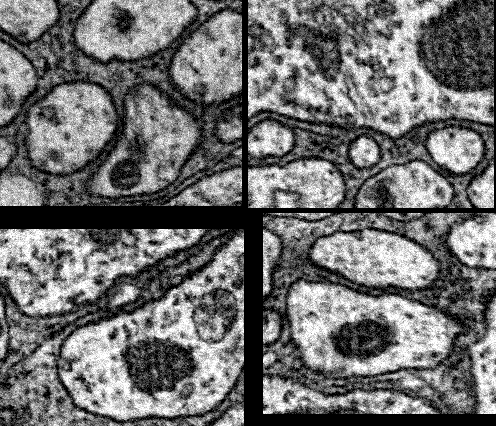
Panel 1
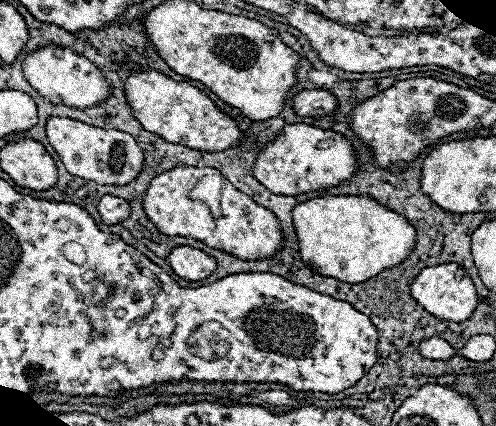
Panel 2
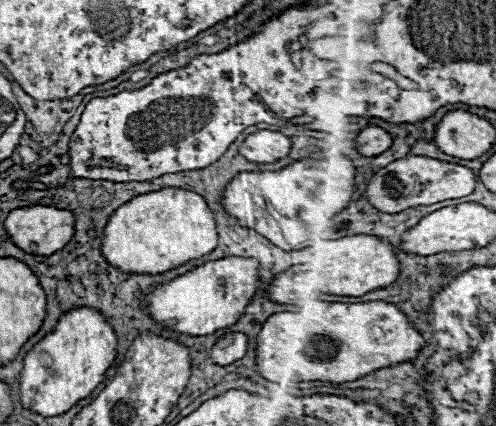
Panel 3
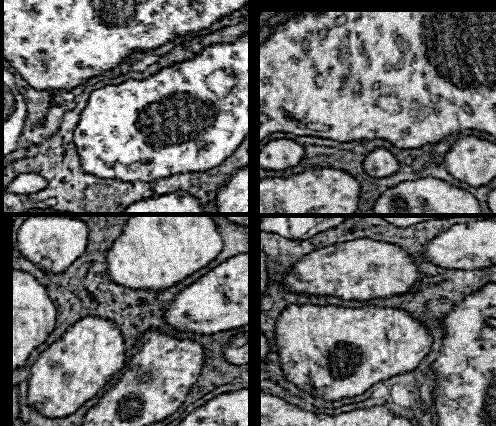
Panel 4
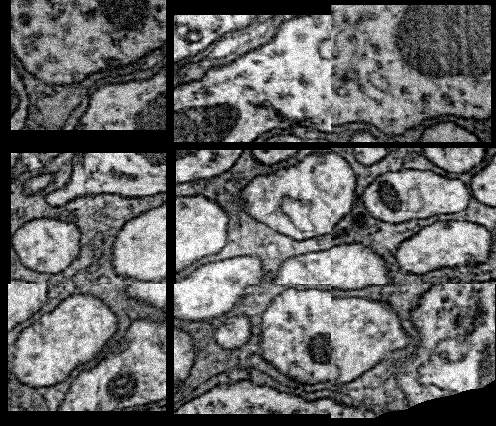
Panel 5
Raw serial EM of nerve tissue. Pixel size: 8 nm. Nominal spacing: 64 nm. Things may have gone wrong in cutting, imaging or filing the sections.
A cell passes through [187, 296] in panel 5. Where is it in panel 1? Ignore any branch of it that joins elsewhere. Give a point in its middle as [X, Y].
[214, 62]

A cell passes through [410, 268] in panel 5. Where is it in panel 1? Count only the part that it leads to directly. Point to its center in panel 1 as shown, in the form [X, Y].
[477, 244]

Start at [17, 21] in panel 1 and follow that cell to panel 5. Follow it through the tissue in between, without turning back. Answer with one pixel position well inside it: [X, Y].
[46, 245]

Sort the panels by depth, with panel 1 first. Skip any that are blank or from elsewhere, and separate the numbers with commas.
1, 2, 4, 3, 5

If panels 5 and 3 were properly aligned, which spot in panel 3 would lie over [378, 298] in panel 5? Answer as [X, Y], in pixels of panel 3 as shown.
[379, 302]

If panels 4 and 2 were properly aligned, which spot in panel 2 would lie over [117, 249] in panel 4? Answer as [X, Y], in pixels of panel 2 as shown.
[391, 258]

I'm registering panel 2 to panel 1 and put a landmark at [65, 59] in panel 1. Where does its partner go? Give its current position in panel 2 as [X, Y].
[439, 231]

